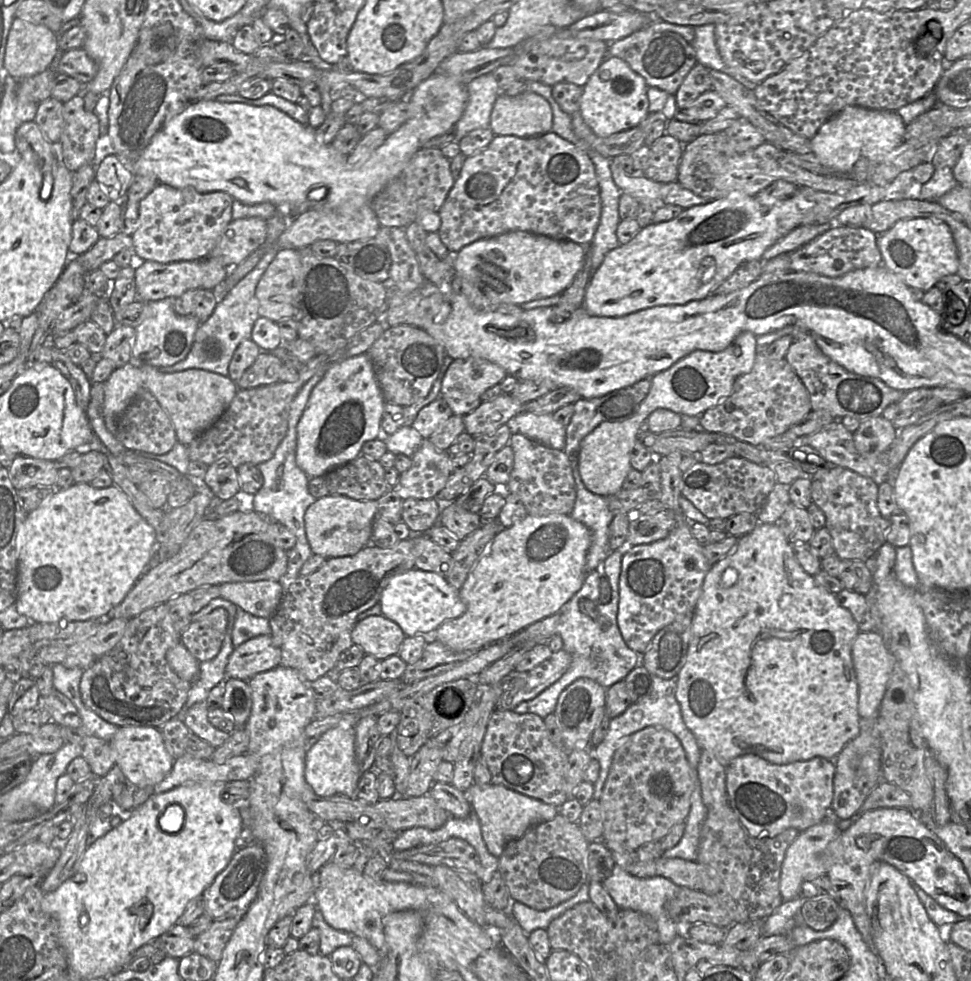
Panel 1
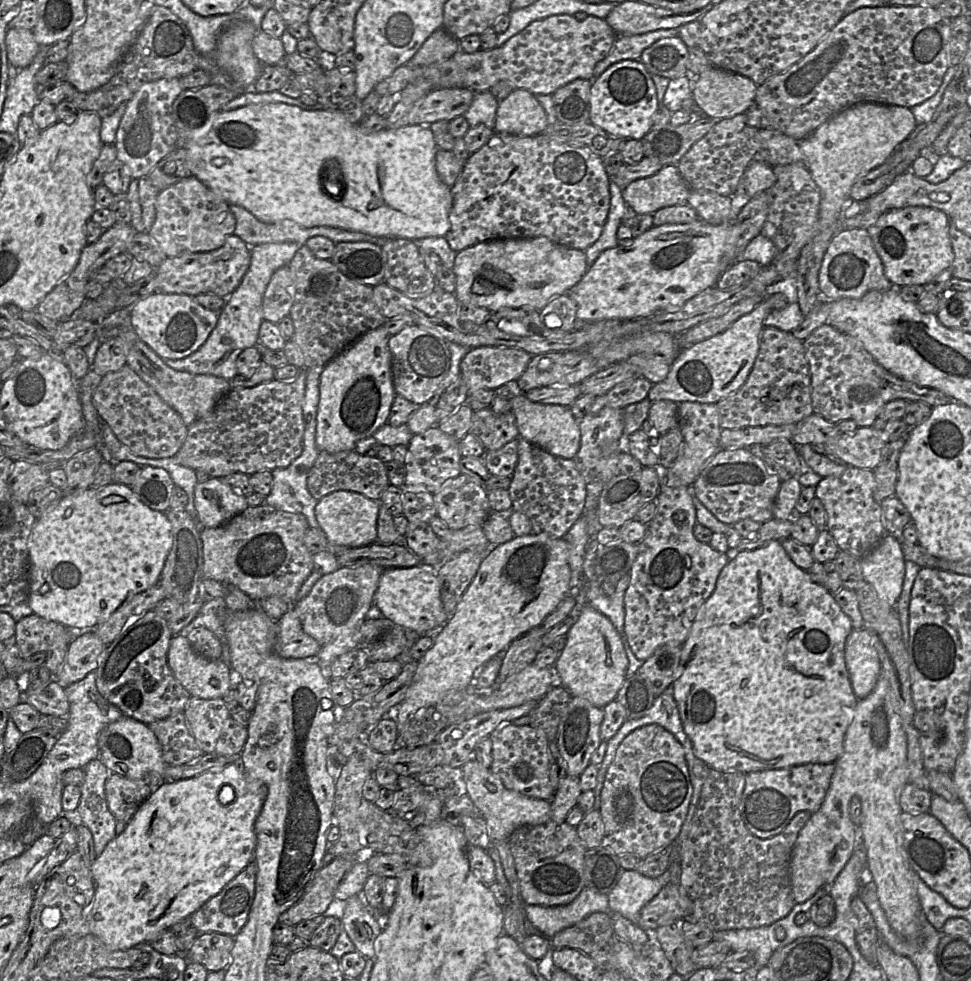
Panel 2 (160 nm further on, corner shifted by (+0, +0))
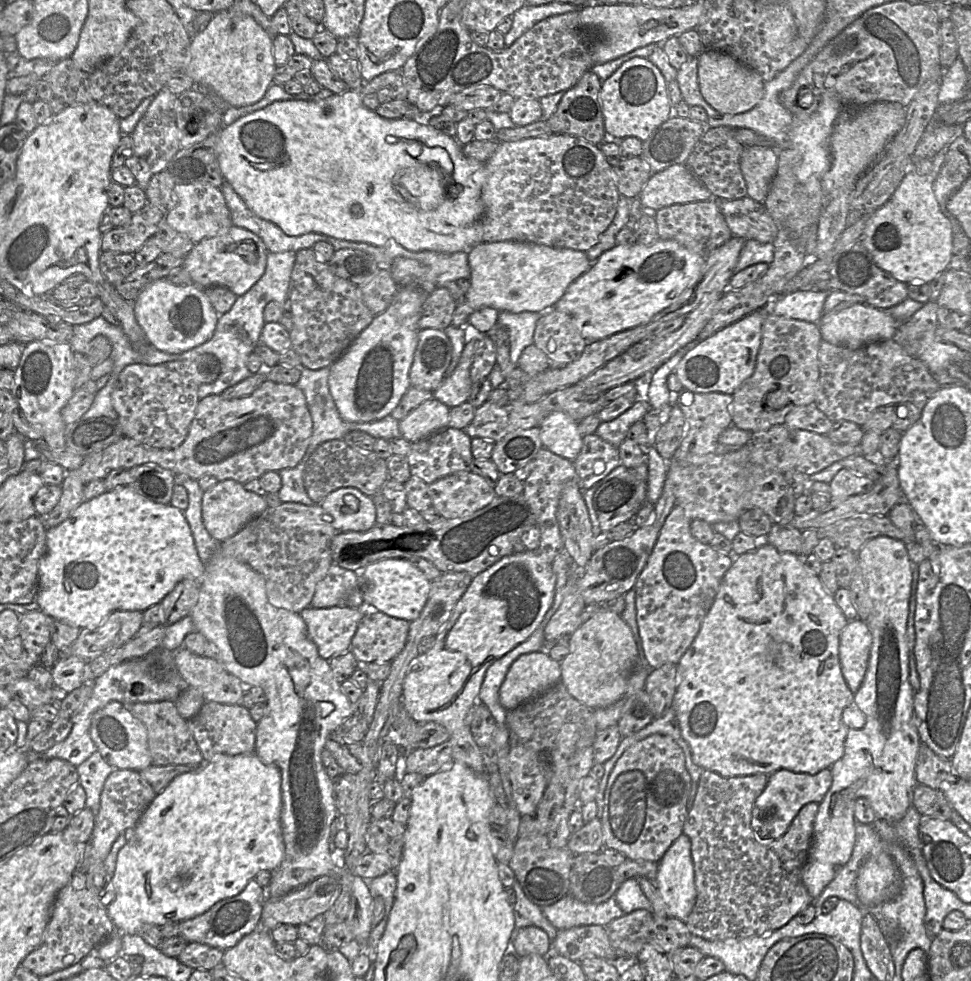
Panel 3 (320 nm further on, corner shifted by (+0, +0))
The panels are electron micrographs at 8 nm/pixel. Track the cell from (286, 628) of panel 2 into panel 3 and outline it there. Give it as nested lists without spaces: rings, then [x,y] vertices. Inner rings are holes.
[[[307,607],[299,614],[306,624],[308,637],[318,648],[319,655],[329,660],[350,650],[352,638],[365,616],[365,611],[362,607]]]

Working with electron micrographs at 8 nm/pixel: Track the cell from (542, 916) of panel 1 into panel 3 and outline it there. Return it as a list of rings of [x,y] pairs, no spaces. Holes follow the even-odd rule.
[[[566,895],[552,905],[541,907],[544,916],[559,931],[587,925],[607,926],[625,913],[614,897],[591,904]]]

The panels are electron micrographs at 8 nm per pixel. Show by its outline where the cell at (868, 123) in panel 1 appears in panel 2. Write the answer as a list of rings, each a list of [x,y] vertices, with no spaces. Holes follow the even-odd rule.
[[[861,102],[849,106],[833,115],[806,138],[799,141],[800,149],[804,155],[804,163],[821,194],[817,230],[810,241],[802,248],[796,261],[796,272],[793,278],[797,291],[797,303],[804,316],[807,316],[813,310],[821,298],[818,281],[819,271],[829,243],[834,236],[843,231],[843,218],[845,218],[843,217],[843,210],[846,204],[849,200],[850,202],[855,201],[850,198],[852,186],[858,179],[882,165],[890,157],[895,148],[909,137],[916,125],[915,117],[910,108]]]

